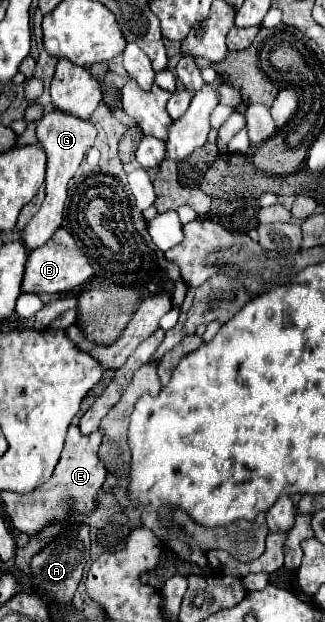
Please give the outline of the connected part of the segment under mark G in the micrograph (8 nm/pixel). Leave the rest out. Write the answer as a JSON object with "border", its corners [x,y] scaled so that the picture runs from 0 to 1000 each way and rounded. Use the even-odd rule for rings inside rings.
{"border":[[[160,178],[117,195],[117,223],[123,223],[123,230],[129,230],[142,249],[148,249],[148,278],[142,278],[142,320],[135,320],[123,339],[68,368],[68,391],[86,404],[129,397],[166,378],[166,371],[191,362],[203,325],[203,297],[228,285],[246,259],[258,256],[277,233],[289,230],[289,220],[295,220],[289,201],[265,191],[228,188],[215,182]]]}

